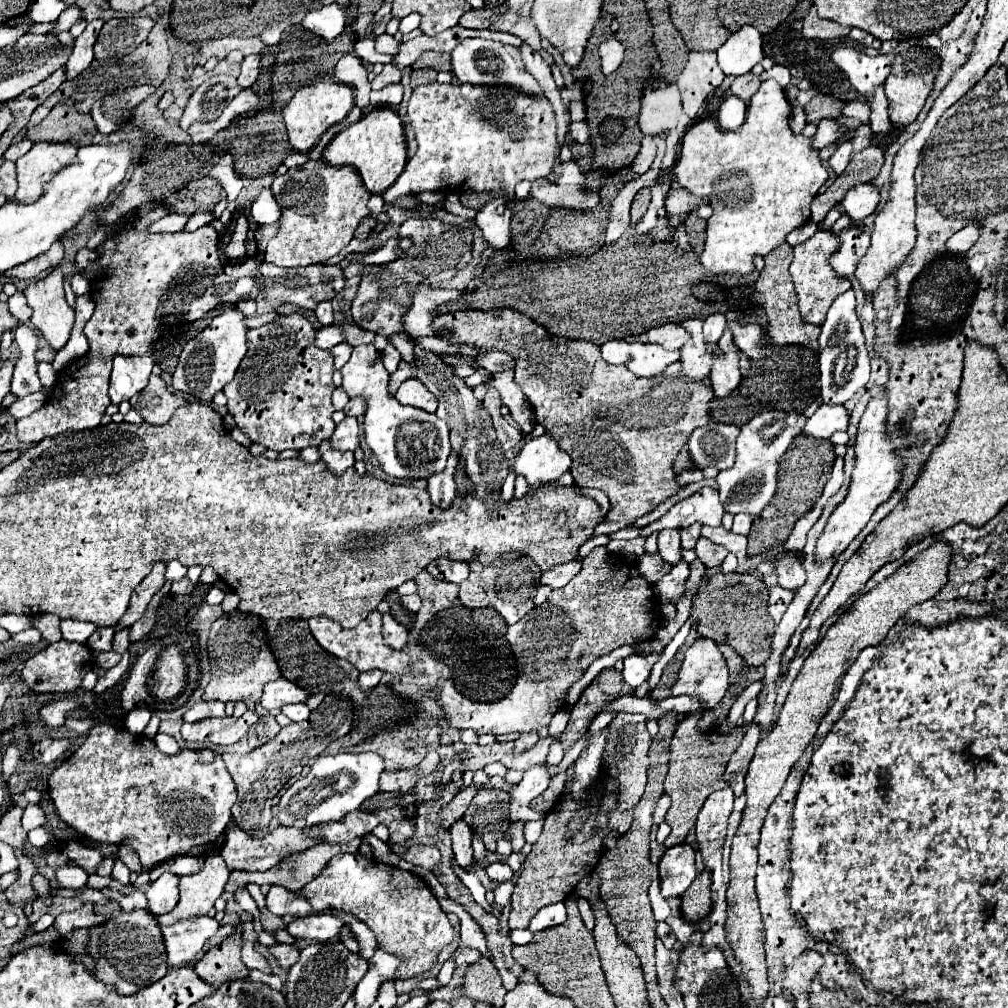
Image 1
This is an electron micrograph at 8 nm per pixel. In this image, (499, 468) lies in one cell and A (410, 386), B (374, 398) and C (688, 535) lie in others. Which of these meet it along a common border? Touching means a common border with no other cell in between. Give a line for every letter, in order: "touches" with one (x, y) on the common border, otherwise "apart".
A: touches (425, 386)
B: touches (448, 427)
C: apart

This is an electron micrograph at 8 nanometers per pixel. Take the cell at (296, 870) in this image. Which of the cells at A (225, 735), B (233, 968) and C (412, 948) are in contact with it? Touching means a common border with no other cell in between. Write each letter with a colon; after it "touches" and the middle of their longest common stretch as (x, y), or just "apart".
A: apart
B: apart
C: touches (326, 864)

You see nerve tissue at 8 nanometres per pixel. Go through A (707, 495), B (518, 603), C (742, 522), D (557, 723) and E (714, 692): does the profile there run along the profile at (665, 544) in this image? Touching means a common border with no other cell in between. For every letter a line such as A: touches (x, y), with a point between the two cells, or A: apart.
A: touches (669, 528)
B: apart
C: apart
D: apart
E: apart

